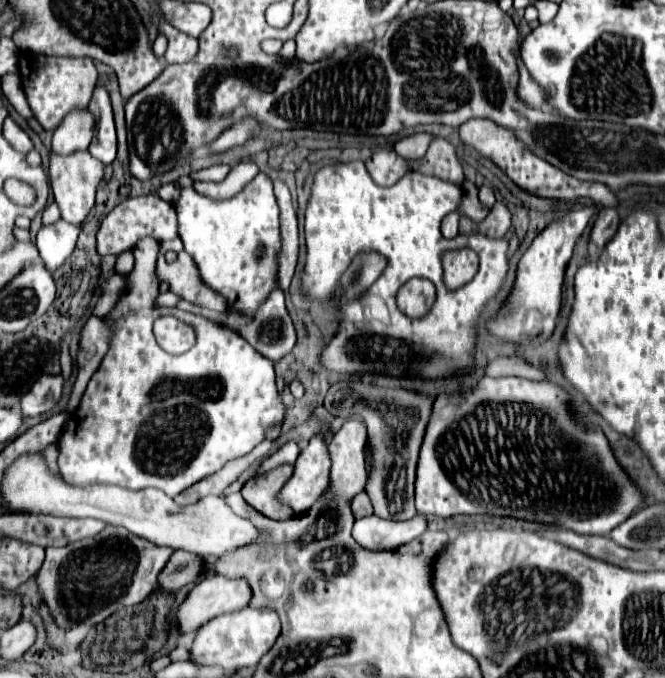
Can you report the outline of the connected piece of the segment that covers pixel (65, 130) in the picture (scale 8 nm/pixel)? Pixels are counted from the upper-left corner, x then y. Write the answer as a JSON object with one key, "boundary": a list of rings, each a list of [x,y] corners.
{"boundary":[[[89,108],[73,110],[63,118],[59,128],[53,134],[51,150],[57,154],[73,154],[77,150],[87,150],[95,130],[95,118],[91,118]]]}

